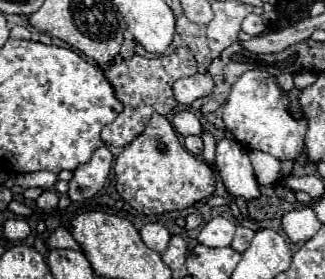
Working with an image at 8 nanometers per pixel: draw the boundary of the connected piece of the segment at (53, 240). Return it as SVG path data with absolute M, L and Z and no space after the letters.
M59 227L55 230L55 233L49 237L49 241L47 241L47 245L53 249L71 249L71 247L81 247L75 239L73 239L73 235L69 232L66 227Z

